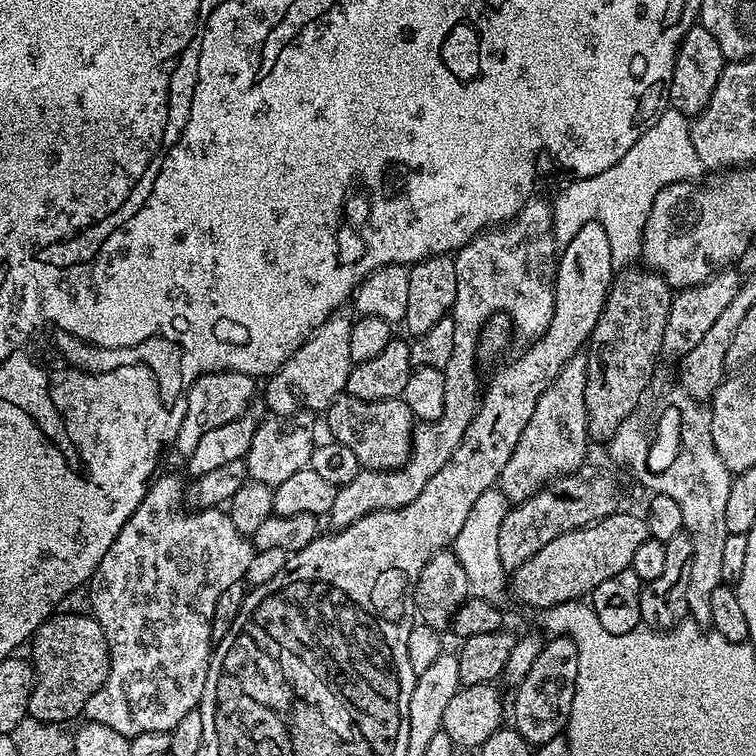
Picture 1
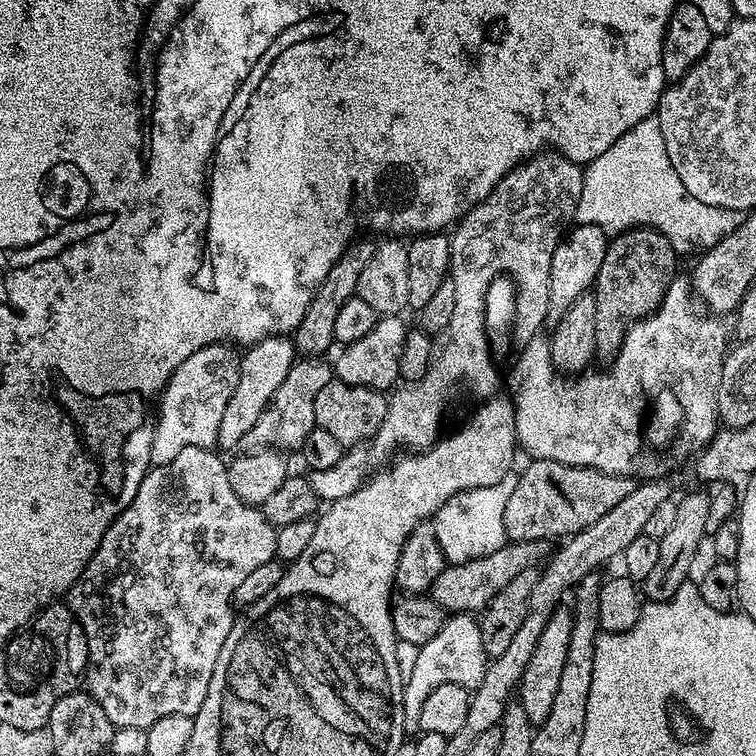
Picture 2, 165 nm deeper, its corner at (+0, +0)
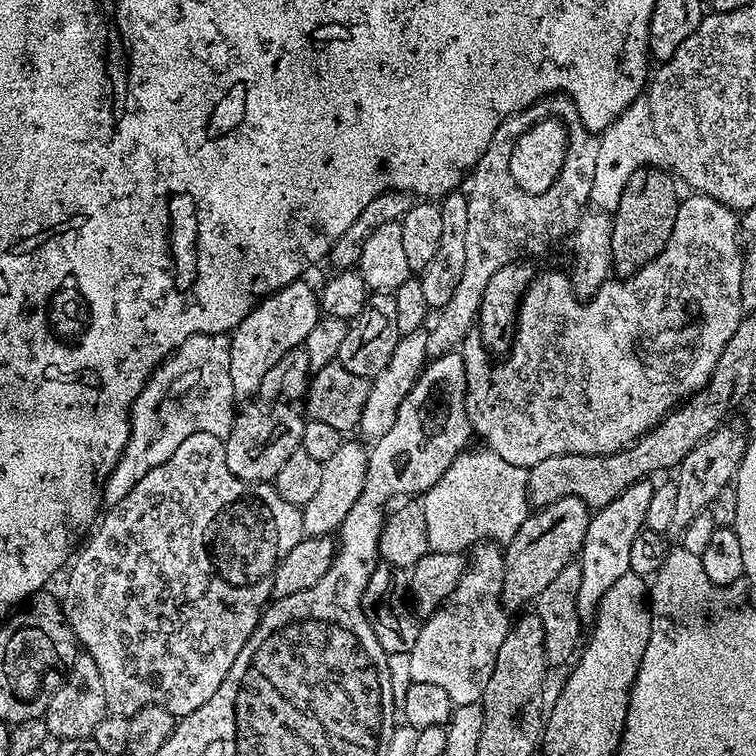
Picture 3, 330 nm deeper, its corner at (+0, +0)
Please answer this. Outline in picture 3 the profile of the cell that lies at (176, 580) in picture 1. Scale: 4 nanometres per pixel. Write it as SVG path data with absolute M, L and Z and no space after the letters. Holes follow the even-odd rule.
M190 434L190 438L186 438L186 442L182 442L182 446L178 446L178 450L174 450L174 454L170 454L162 466L154 466L154 470L150 470L150 474L146 474L146 478L142 478L142 482L138 482L134 490L122 498L122 502L111 505L107 512L95 525L88 548L81 547L67 569L68 585L64 588L64 596L62 592L62 603L72 633L86 655L94 658L98 674L102 674L102 690L106 690L106 702L111 715L127 718L146 706L162 706L177 718L189 716L198 710L198 706L210 702L214 690L222 686L222 678L230 674L230 666L234 666L238 650L242 650L250 634L254 634L260 613L272 594L272 576L276 573L278 561L286 558L286 554L290 554L290 550L294 550L294 546L305 539L301 509L284 501L271 483L247 484L244 480L234 478L234 474L230 474L230 466L226 466L223 440L214 438L214 434Z

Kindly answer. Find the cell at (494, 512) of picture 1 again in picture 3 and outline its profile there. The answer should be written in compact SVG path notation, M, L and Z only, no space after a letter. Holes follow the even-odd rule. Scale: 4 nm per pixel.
M487 450L472 451L461 452L458 458L454 458L454 462L450 462L450 470L446 470L446 474L442 474L438 482L434 482L429 492L423 493L426 538L431 551L464 554L485 542L510 541L514 534L518 534L518 526L522 526L522 522L530 515L528 469L514 466L506 462L506 458L498 458L498 454Z

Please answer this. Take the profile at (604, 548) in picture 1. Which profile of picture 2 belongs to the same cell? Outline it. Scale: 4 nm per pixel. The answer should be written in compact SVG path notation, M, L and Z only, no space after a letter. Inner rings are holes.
M526 540L505 542L501 548L494 550L494 554L486 554L486 558L474 558L470 562L448 564L442 574L430 589L434 602L438 602L450 614L476 614L487 608L488 603L495 598L518 574L527 568L536 568L541 562L547 561L550 556L549 541Z

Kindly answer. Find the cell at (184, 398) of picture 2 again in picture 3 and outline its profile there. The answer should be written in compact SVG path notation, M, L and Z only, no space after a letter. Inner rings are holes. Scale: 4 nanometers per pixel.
M219 332L186 338L186 342L182 342L182 346L178 346L152 373L132 403L128 444L104 483L103 503L111 506L122 502L122 498L126 498L126 494L130 494L154 466L162 466L162 462L166 462L190 434L214 434L214 438L225 440L232 429L237 404L236 391L230 382L229 337Z

